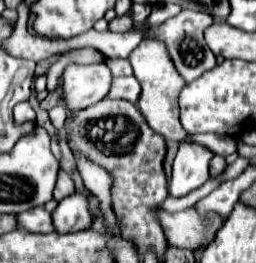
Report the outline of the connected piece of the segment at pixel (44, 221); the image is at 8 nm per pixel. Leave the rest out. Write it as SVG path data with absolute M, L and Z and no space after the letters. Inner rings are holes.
M44 207L18 213L16 219L18 219L18 227L22 227L30 233L50 233L50 231L54 231L52 229L52 217Z

